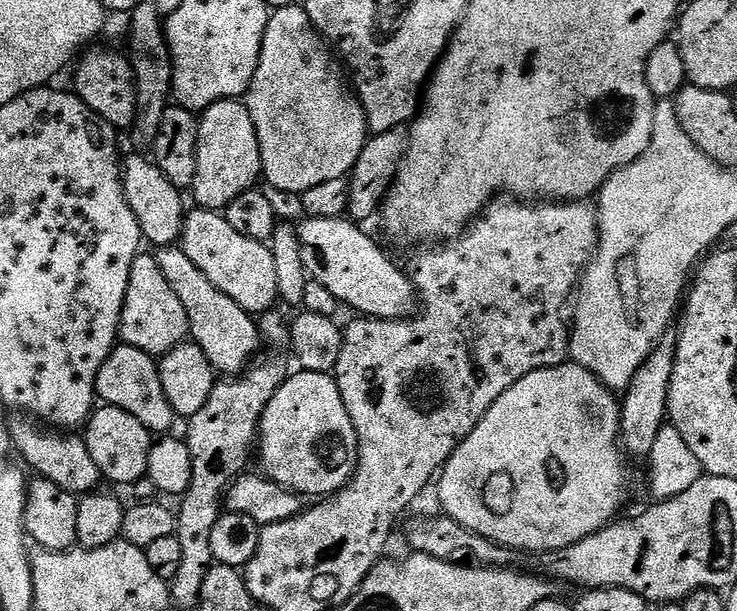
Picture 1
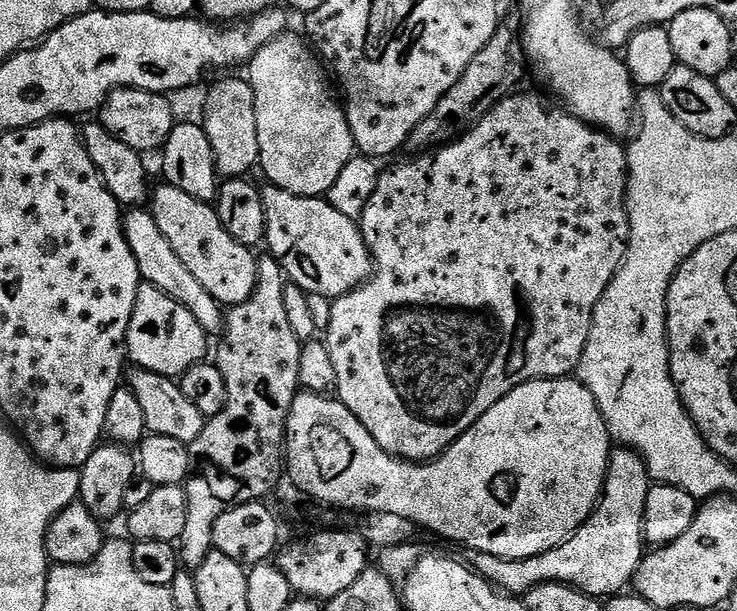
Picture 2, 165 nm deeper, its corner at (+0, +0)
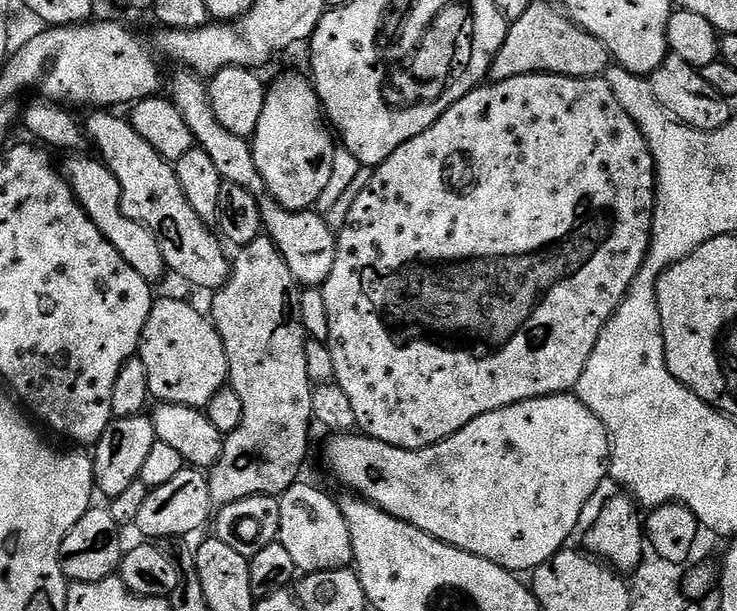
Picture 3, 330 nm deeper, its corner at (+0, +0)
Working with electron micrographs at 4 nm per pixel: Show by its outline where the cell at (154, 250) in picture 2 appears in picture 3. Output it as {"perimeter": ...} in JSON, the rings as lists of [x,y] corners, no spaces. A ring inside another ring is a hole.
{"perimeter":[[[84,154],[69,155],[65,159],[69,160],[62,164],[62,175],[72,187],[76,201],[86,212],[90,222],[94,222],[94,226],[98,226],[98,230],[110,242],[110,246],[114,246],[114,250],[118,250],[118,254],[122,254],[122,258],[126,258],[126,263],[134,266],[134,270],[138,270],[138,274],[142,274],[142,278],[146,278],[150,282],[162,279],[164,272],[166,273],[162,250],[158,250],[158,242],[154,238],[154,234],[150,234],[150,230],[146,230],[146,226],[124,216],[120,205],[118,178],[114,178],[112,171],[99,159],[91,160],[88,156],[80,155]]]}

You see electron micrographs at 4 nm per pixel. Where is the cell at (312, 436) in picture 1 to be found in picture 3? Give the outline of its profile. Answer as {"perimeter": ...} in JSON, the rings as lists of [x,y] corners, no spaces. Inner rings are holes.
{"perimeter":[[[561,394],[559,396],[543,396],[526,402],[518,402],[514,406],[506,406],[502,410],[494,410],[490,414],[482,414],[482,418],[474,418],[458,434],[438,442],[434,446],[426,446],[418,450],[395,448],[386,442],[378,442],[374,438],[363,434],[336,434],[332,441],[324,448],[324,460],[328,468],[345,484],[345,489],[351,490],[355,495],[364,497],[370,504],[377,504],[382,511],[398,518],[402,522],[412,524],[418,530],[430,534],[435,540],[446,542],[458,550],[466,550],[470,554],[478,554],[478,558],[486,558],[486,562],[494,562],[508,572],[517,574],[531,574],[535,568],[542,566],[554,554],[564,551],[568,540],[581,527],[580,519],[584,516],[584,507],[592,500],[592,495],[609,479],[608,470],[608,431],[591,410],[589,410],[574,394]]]}

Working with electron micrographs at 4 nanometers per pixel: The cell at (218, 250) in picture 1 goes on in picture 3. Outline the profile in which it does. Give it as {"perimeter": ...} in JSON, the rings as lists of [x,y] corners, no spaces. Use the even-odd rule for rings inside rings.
{"perimeter":[[[96,110],[86,122],[86,136],[100,153],[99,159],[118,178],[120,183],[120,205],[124,216],[150,230],[158,242],[158,250],[162,250],[162,258],[169,269],[172,268],[184,280],[189,280],[196,288],[221,288],[228,281],[230,271],[229,253],[224,253],[225,245],[212,232],[209,225],[198,214],[194,214],[194,206],[186,202],[186,194],[182,194],[182,186],[176,177],[176,169],[169,161],[163,160],[134,130],[131,119],[115,116],[112,110]]]}

